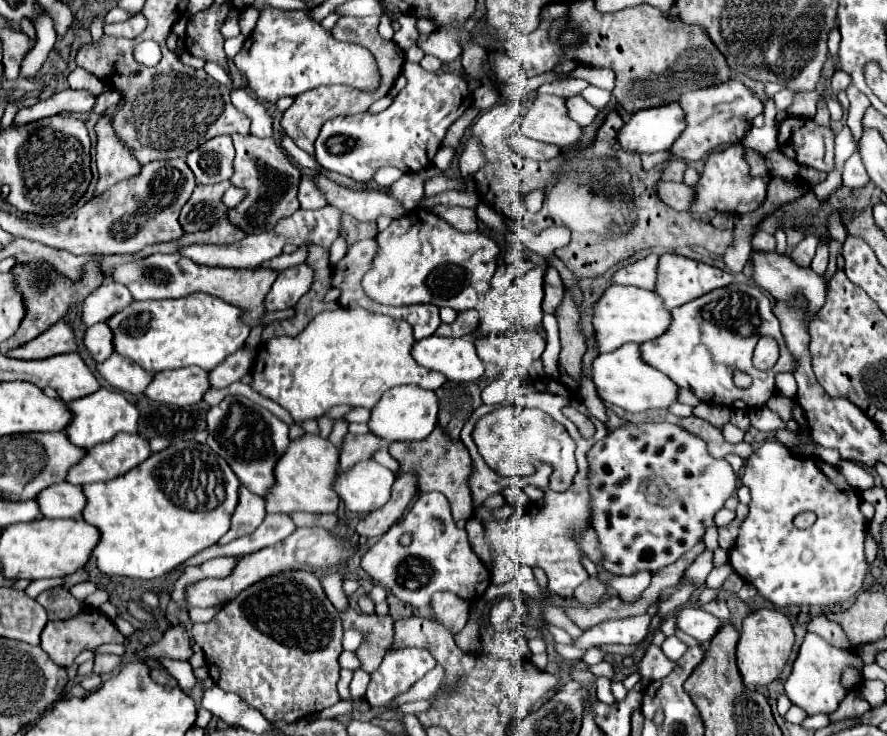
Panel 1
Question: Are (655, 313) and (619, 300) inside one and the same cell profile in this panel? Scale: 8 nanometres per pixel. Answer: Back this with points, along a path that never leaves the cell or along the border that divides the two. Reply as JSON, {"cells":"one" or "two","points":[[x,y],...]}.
{"cells":"one","points":[[637,308]]}

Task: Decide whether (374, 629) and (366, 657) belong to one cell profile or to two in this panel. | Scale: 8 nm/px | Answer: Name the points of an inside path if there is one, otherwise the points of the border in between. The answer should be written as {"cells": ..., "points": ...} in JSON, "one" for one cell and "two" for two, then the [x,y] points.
{"cells":"one","points":[[374,642]]}

